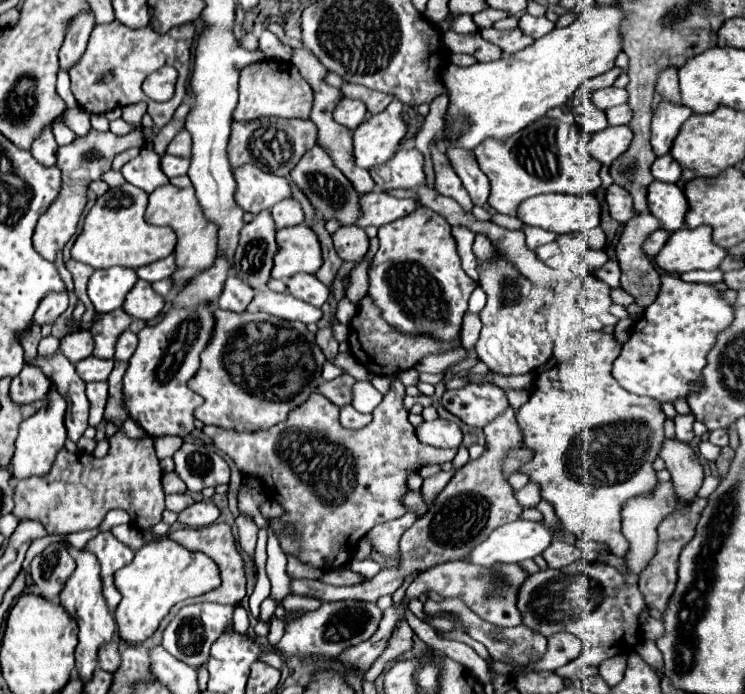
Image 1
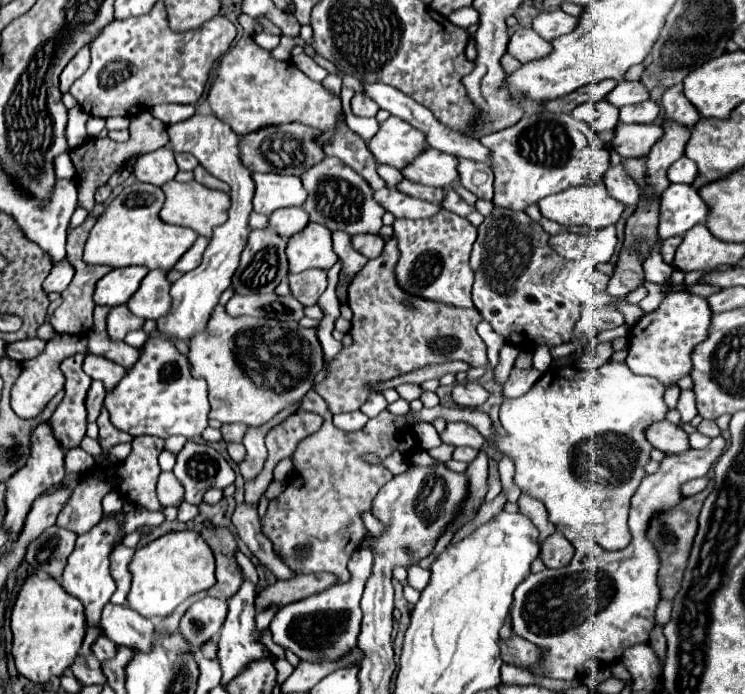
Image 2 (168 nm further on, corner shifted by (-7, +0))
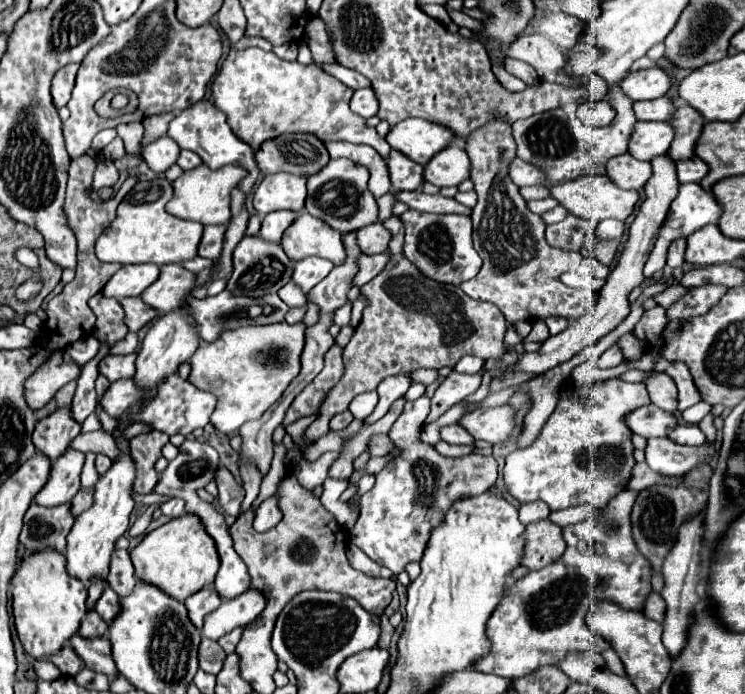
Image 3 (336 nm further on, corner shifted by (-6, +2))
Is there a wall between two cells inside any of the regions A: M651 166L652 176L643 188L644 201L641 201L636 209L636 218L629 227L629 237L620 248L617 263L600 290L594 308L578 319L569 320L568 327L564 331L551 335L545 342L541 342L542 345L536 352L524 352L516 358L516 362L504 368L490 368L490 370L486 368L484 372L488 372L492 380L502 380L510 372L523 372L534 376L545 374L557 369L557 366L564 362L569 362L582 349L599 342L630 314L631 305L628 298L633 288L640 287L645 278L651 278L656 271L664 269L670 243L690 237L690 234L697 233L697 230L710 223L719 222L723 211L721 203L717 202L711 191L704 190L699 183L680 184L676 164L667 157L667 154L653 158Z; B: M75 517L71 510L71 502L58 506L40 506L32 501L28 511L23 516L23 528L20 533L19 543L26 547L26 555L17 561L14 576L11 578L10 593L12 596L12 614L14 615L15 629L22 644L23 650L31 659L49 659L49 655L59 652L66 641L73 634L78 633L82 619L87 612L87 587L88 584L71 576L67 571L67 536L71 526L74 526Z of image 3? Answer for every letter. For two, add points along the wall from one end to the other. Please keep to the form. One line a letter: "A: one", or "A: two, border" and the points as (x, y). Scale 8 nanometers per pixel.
A: two, border (680, 184), (642, 268), (642, 274), (645, 277)
B: two, border (27, 553), (45, 548), (54, 548), (64, 553)

